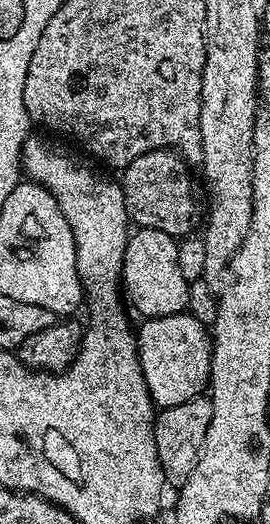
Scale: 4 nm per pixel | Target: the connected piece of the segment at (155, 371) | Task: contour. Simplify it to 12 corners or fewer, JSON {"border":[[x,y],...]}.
{"border":[[192,312],[139,324],[140,367],[163,408],[201,397],[212,340]]}

